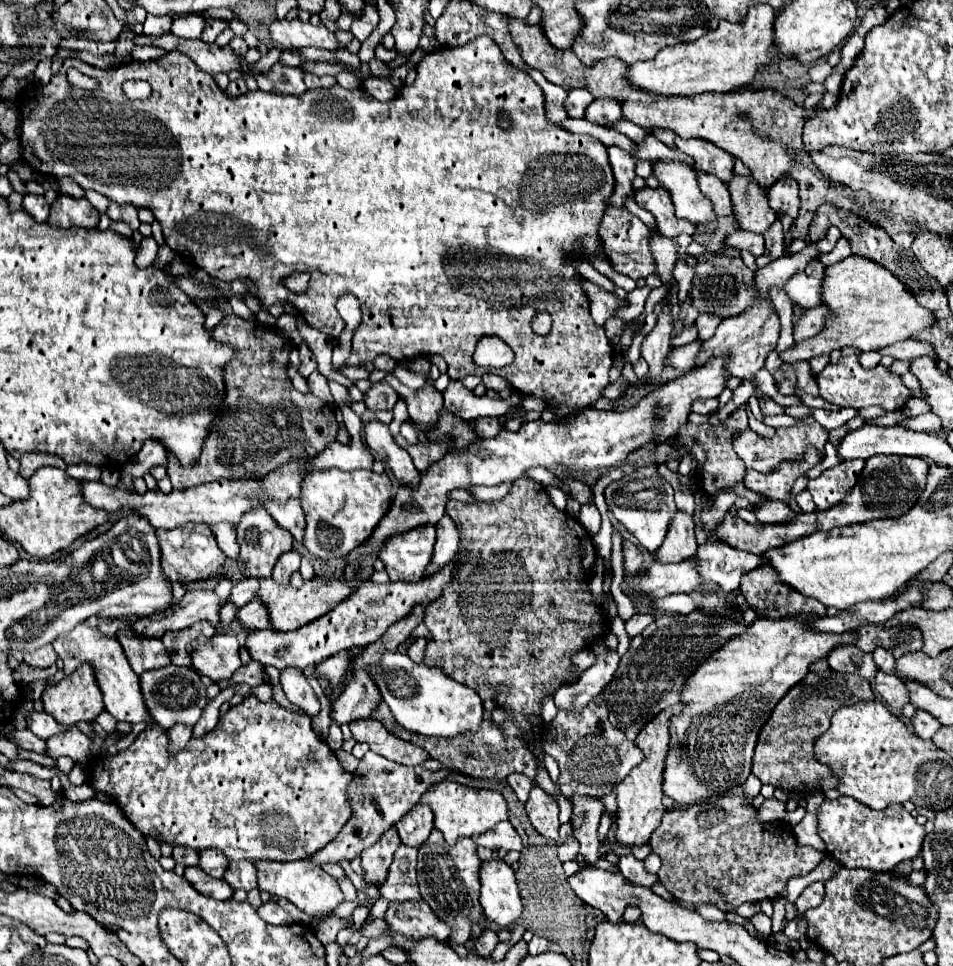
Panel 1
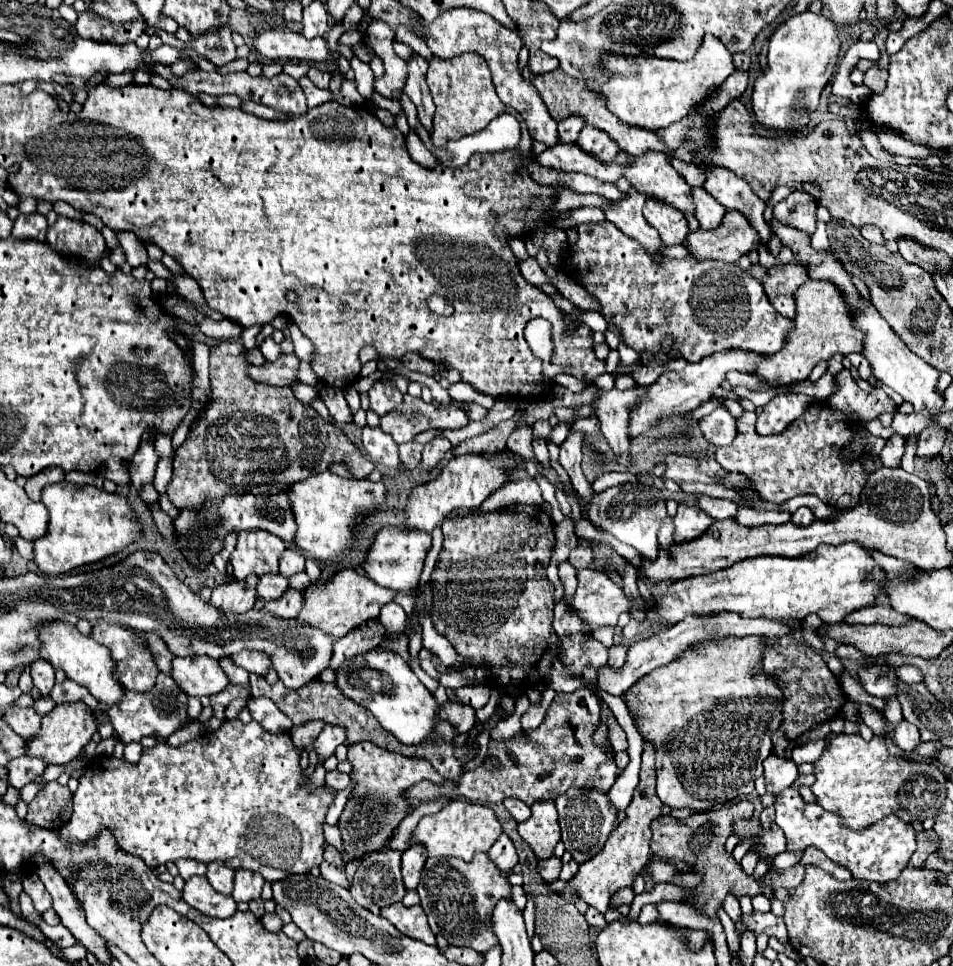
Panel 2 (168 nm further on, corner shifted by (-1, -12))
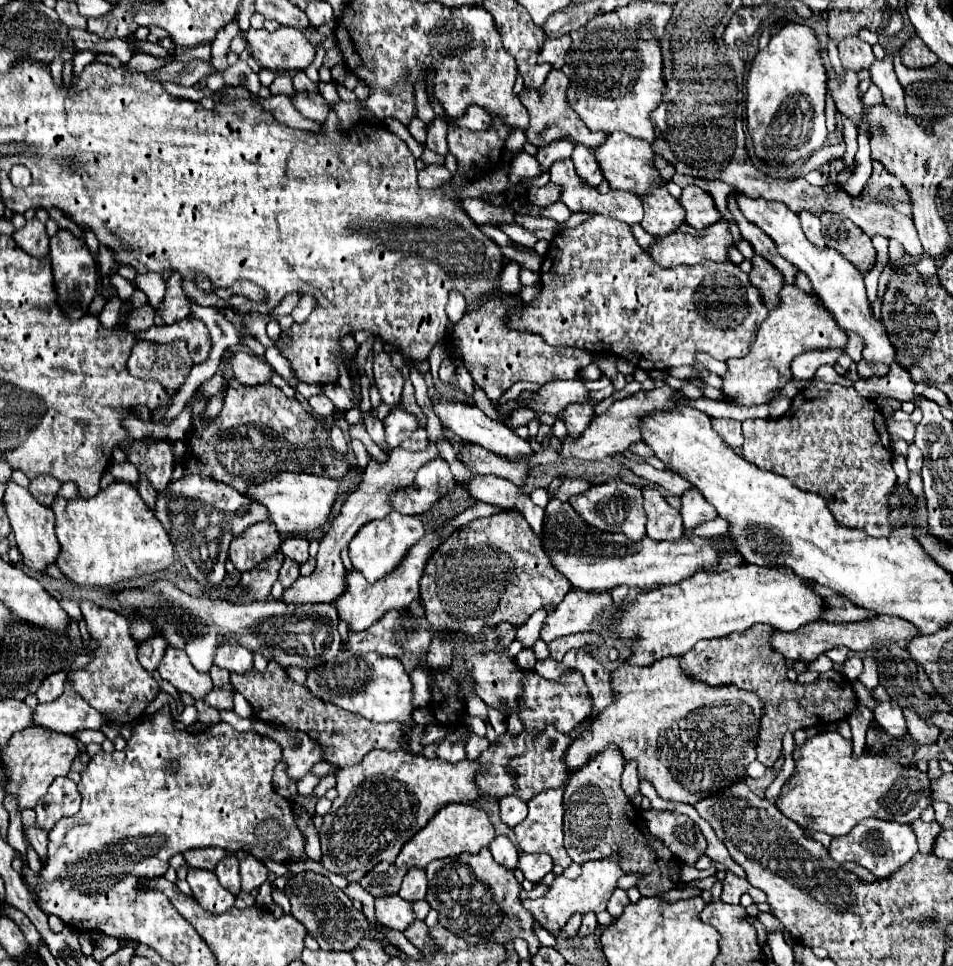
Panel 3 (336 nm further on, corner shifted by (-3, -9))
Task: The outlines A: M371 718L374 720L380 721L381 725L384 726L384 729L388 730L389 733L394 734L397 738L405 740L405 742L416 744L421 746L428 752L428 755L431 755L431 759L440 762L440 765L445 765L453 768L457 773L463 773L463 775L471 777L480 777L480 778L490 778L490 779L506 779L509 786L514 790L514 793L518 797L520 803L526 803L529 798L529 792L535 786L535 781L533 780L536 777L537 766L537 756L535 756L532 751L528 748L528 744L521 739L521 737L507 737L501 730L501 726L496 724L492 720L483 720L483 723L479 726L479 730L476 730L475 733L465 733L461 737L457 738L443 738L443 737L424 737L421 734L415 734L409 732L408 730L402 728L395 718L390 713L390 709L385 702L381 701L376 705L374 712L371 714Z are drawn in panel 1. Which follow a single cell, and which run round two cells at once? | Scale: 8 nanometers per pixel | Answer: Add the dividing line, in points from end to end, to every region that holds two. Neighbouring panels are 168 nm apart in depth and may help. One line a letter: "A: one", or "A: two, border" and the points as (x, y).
A: two, border (506, 778), (512, 772), (519, 772), (532, 779)

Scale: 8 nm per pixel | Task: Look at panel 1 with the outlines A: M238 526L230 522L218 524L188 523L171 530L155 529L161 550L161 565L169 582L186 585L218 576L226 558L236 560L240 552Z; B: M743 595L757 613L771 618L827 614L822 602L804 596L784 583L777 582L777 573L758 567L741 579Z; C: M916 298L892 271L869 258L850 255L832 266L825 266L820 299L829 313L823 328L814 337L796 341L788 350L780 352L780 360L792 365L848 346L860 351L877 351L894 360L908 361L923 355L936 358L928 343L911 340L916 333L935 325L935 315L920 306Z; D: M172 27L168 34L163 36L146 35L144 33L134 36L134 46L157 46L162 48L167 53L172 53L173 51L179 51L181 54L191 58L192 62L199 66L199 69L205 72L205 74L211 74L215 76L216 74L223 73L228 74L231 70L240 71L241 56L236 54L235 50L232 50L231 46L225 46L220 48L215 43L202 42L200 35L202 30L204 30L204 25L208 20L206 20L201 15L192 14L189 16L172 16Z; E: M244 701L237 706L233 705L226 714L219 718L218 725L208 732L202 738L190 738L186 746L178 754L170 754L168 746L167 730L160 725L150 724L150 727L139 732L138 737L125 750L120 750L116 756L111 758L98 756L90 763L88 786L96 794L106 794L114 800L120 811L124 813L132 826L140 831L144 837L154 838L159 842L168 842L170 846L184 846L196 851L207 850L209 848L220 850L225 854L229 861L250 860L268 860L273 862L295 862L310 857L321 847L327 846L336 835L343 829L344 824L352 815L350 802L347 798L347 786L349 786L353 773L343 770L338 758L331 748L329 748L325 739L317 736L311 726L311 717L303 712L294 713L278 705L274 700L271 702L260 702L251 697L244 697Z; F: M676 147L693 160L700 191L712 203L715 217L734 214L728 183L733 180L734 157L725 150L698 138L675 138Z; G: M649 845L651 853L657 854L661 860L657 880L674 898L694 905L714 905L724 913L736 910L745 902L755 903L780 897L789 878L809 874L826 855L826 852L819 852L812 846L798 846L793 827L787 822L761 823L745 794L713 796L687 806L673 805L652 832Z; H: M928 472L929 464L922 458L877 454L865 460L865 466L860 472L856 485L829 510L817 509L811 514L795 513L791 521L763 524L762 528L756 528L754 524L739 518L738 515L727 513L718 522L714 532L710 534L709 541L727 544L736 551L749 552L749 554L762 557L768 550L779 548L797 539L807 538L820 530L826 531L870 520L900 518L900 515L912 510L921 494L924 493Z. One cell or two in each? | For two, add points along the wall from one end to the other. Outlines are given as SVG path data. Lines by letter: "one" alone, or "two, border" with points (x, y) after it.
A: two, border (208, 525), (214, 535), (215, 543), (227, 557)
B: one
C: two, border (910, 339), (894, 342), (877, 351)
D: two, border (169, 32), (182, 38), (198, 39)
E: one
F: two, border (698, 172), (715, 175), (727, 184)
G: one
H: one

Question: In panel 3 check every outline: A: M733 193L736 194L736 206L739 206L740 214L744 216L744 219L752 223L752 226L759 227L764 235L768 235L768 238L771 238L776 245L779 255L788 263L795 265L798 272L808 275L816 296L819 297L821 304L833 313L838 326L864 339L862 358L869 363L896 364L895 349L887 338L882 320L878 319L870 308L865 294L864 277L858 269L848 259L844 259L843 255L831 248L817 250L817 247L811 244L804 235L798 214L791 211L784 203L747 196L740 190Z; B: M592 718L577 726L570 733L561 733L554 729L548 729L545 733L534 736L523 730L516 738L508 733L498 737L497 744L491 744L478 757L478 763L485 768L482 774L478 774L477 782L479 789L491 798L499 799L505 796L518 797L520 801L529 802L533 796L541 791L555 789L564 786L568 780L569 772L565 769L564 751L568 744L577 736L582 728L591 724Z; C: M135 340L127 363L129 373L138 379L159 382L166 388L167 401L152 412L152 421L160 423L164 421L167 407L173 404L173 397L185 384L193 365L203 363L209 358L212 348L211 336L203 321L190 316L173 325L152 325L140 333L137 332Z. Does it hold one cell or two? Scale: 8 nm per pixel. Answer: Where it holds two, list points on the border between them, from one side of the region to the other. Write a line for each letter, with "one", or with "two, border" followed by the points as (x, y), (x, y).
A: one
B: one
C: two, border (136, 341), (182, 339), (186, 343), (194, 363)

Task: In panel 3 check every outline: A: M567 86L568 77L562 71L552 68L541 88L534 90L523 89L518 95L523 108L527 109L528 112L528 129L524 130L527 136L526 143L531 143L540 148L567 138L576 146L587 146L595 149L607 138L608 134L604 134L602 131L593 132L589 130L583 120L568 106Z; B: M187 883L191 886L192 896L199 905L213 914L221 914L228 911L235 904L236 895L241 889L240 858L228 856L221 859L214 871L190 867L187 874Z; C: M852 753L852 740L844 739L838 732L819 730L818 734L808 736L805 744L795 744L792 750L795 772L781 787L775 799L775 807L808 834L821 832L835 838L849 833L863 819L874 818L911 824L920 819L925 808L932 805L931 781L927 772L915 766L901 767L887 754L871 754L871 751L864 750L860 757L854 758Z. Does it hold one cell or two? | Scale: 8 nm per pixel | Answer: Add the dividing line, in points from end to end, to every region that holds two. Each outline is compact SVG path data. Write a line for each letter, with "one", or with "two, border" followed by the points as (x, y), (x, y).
A: one
B: two, border (214, 871), (213, 873), (217, 880), (235, 895)
C: one

